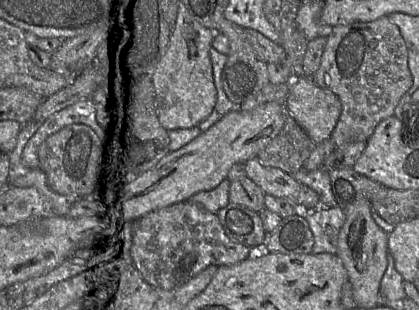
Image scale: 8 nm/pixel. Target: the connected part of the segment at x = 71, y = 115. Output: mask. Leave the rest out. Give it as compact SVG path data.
M95 96L82 98L40 122L37 130L26 143L22 152L22 162L29 168L40 168L38 147L51 134L71 124L86 124L105 137L103 124L97 121Z

